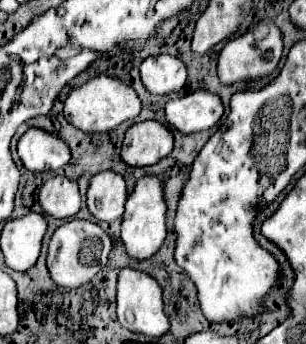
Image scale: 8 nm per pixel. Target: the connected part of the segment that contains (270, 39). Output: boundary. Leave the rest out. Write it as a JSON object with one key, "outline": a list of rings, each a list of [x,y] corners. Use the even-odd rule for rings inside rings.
{"outline":[[[260,20],[254,26],[258,28],[248,28],[244,34],[228,40],[226,46],[222,48],[218,58],[218,76],[222,84],[236,84],[240,80],[258,80],[270,76],[276,70],[282,56],[282,34],[272,20]],[[262,26],[270,26],[270,28],[262,28]]]}

